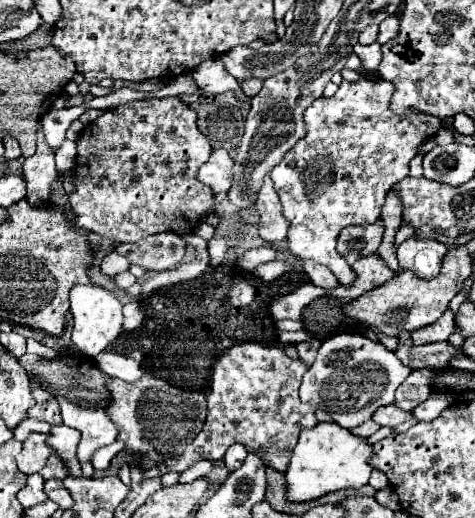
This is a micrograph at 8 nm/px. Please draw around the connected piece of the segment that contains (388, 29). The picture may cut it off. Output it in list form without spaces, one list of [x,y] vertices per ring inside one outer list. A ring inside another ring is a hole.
[[[391,16],[391,18],[383,20],[379,36],[377,36],[377,44],[385,44],[387,40],[395,38],[395,34],[399,34],[399,24],[397,22],[399,22],[399,16]]]

